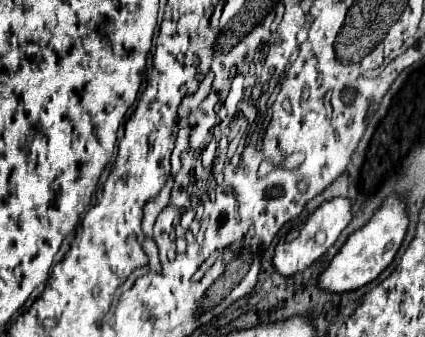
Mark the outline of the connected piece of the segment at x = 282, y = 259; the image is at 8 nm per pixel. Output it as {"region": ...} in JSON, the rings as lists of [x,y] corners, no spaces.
{"region":[[[331,198],[327,202],[323,202],[305,224],[301,224],[299,234],[295,240],[287,242],[287,240],[279,240],[277,248],[275,248],[275,256],[273,256],[273,270],[279,272],[281,276],[293,276],[297,272],[303,272],[305,268],[309,268],[319,256],[323,256],[333,242],[339,238],[339,234],[343,232],[343,228],[351,222],[349,216],[349,202],[343,198]]]}

